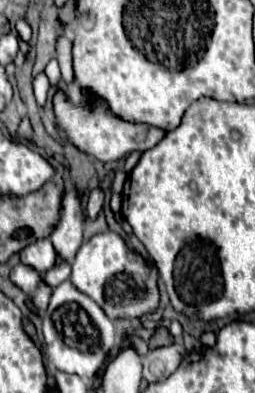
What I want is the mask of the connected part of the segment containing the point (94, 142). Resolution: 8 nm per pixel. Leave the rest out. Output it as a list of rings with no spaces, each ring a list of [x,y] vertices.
[[[58,92],[54,96],[54,114],[56,114],[60,128],[68,134],[70,142],[76,144],[82,152],[86,152],[102,162],[120,160],[122,156],[134,152],[134,150],[146,152],[146,150],[154,148],[166,136],[166,132],[162,128],[152,128],[148,124],[128,124],[124,120],[116,120],[116,116],[112,116],[108,112],[108,108],[104,108],[102,100],[94,100],[90,108],[88,106],[76,108],[72,102],[66,100],[66,96],[62,92]]]

